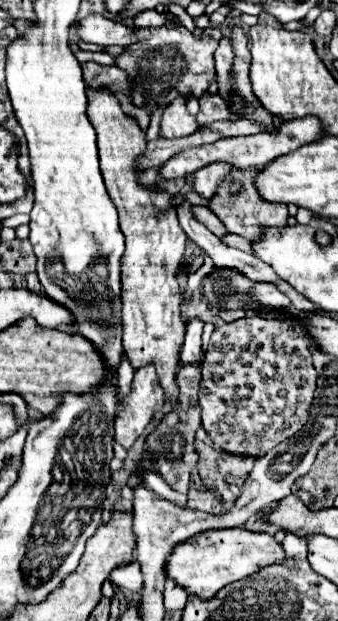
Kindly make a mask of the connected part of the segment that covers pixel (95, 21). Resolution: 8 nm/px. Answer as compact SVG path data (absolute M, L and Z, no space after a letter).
M87 16L77 22L77 36L83 42L99 46L129 46L135 42L135 30L123 26L121 22L109 20L105 16Z

